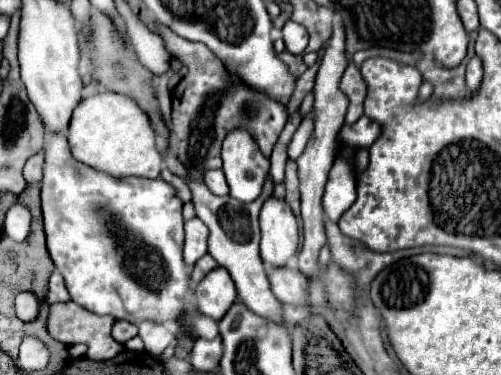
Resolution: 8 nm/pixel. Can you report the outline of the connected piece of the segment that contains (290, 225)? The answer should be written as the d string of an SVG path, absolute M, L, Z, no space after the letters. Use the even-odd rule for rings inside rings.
M270 197L260 211L260 255L266 267L286 267L298 255L298 225L286 201Z

